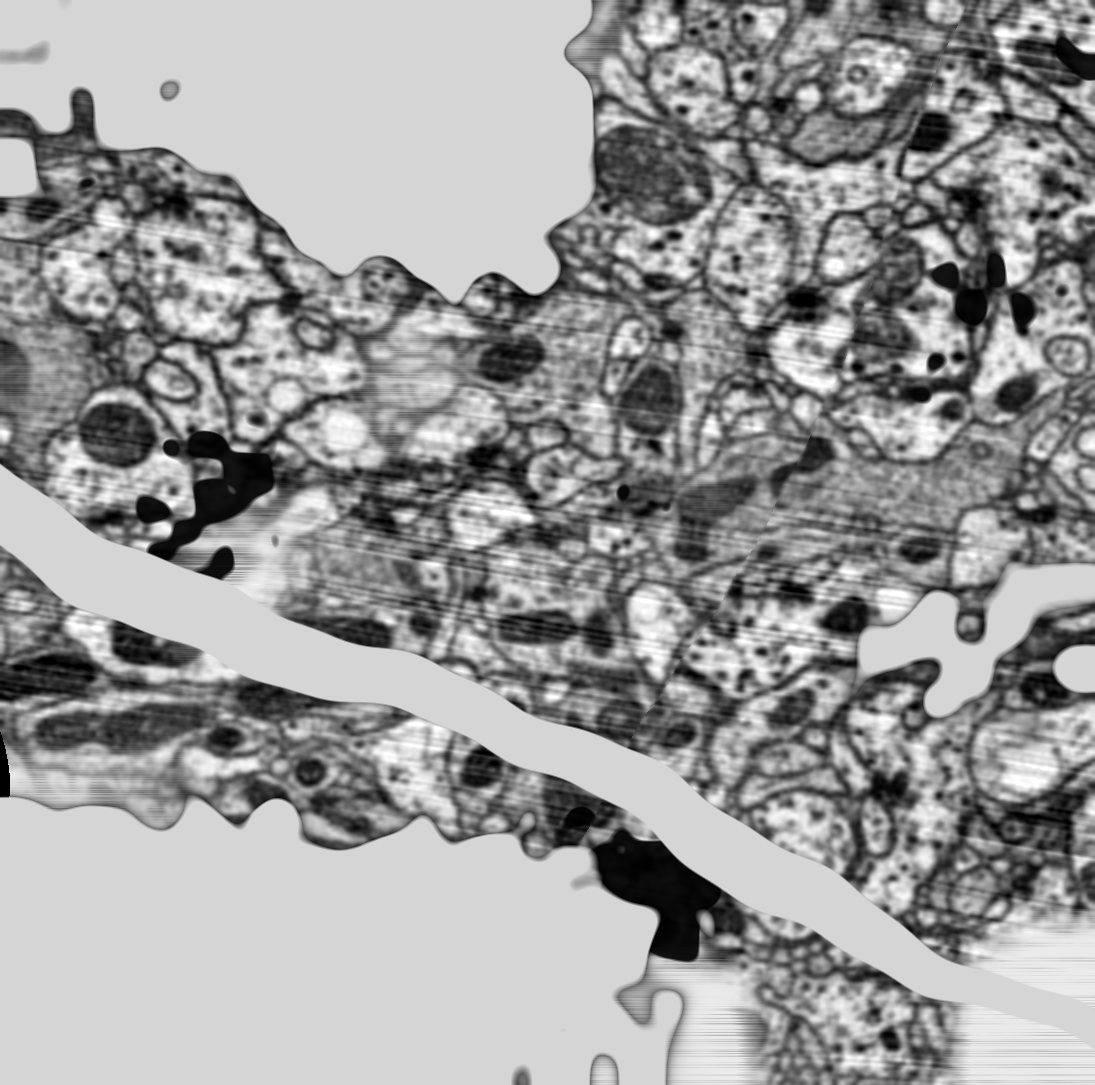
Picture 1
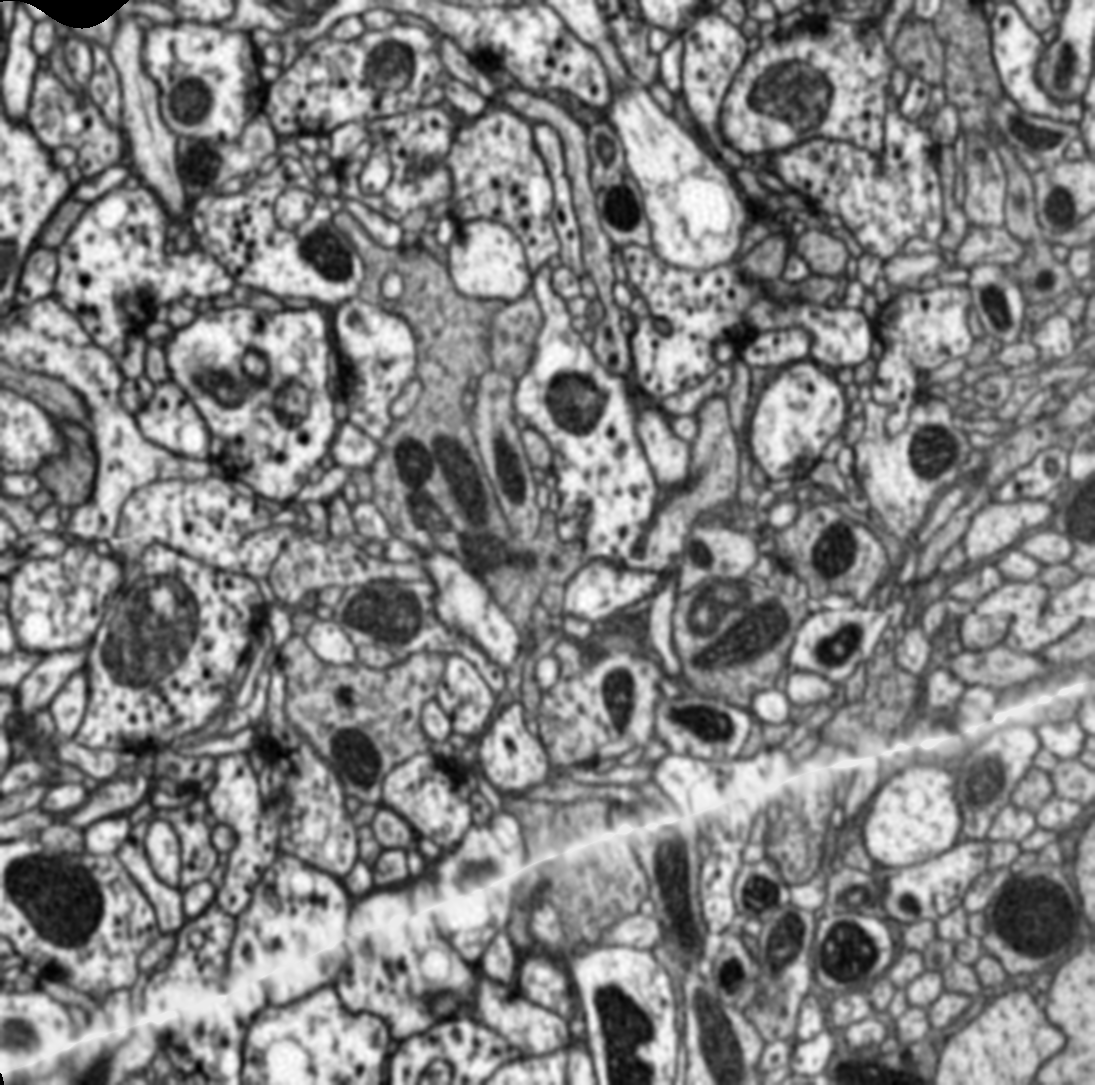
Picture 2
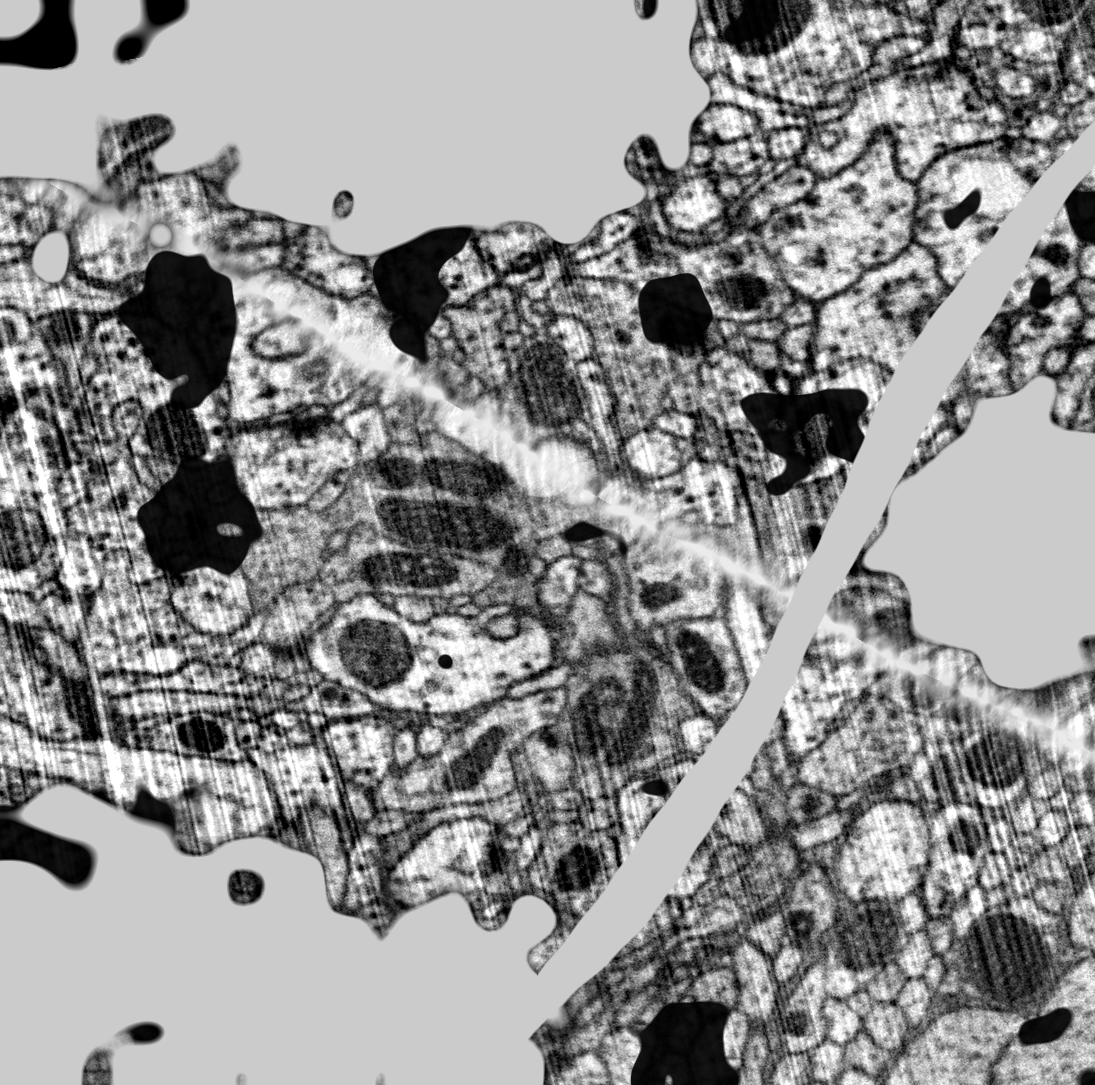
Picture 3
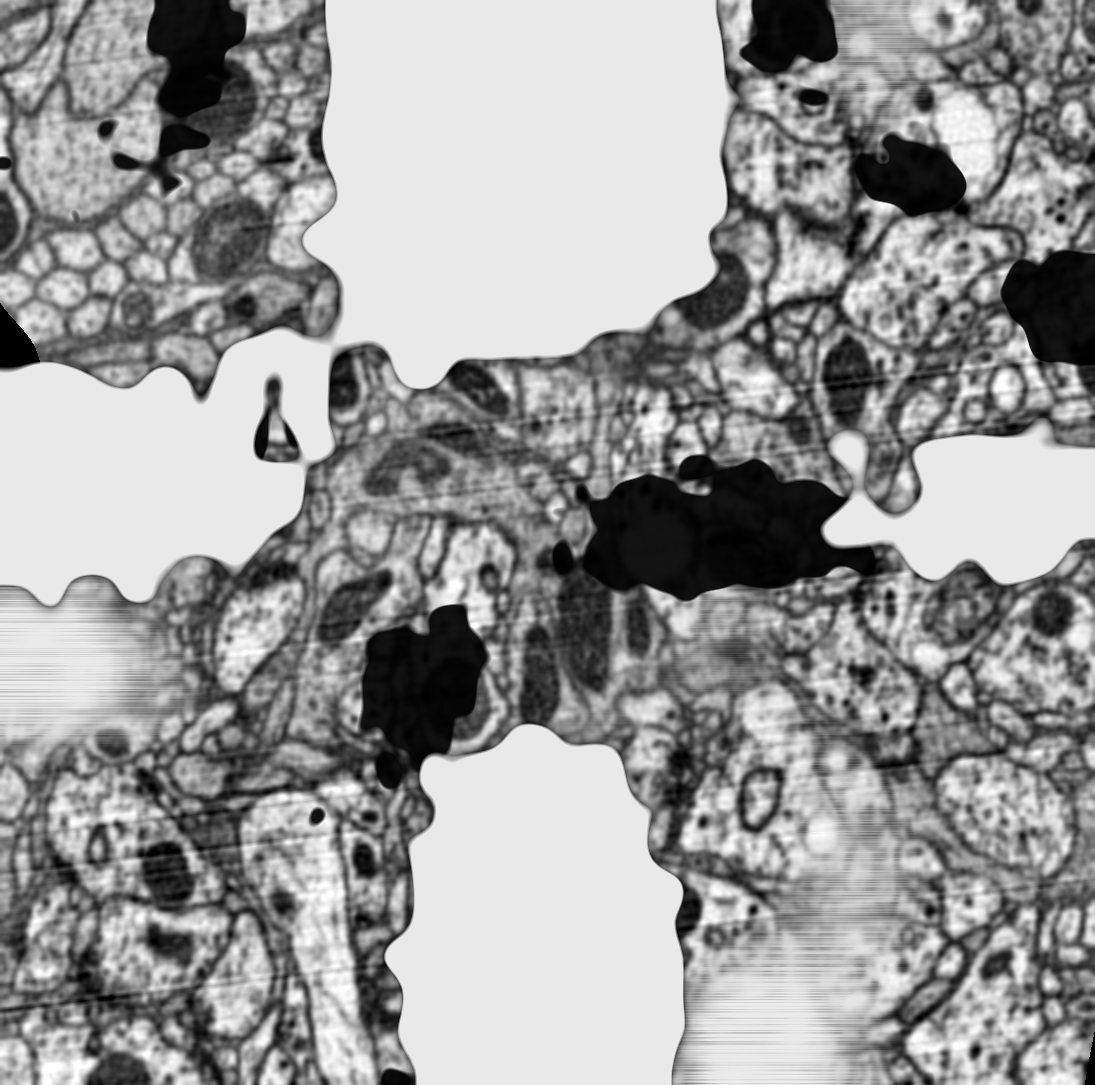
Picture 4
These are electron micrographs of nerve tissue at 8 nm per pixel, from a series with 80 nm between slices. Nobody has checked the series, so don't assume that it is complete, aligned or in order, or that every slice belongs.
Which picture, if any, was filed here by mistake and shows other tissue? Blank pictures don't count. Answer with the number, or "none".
none

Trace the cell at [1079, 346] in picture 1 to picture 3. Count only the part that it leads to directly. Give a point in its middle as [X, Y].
[97, 526]

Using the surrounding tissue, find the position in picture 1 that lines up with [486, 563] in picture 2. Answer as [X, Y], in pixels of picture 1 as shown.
[692, 504]

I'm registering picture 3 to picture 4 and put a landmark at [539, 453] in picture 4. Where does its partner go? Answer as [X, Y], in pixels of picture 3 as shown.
[628, 586]

